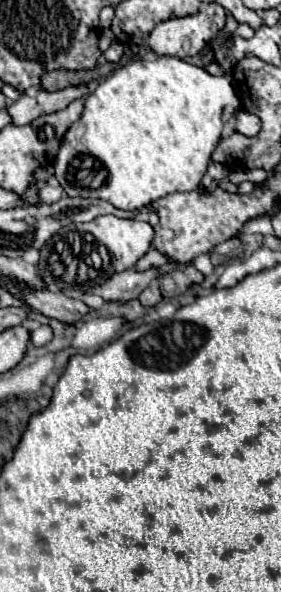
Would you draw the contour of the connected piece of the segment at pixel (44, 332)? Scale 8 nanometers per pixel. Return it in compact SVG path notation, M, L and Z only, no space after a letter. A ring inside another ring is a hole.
M29 319L23 325L30 331L30 344L44 346L52 340L52 328L50 326L44 326L44 324Z

